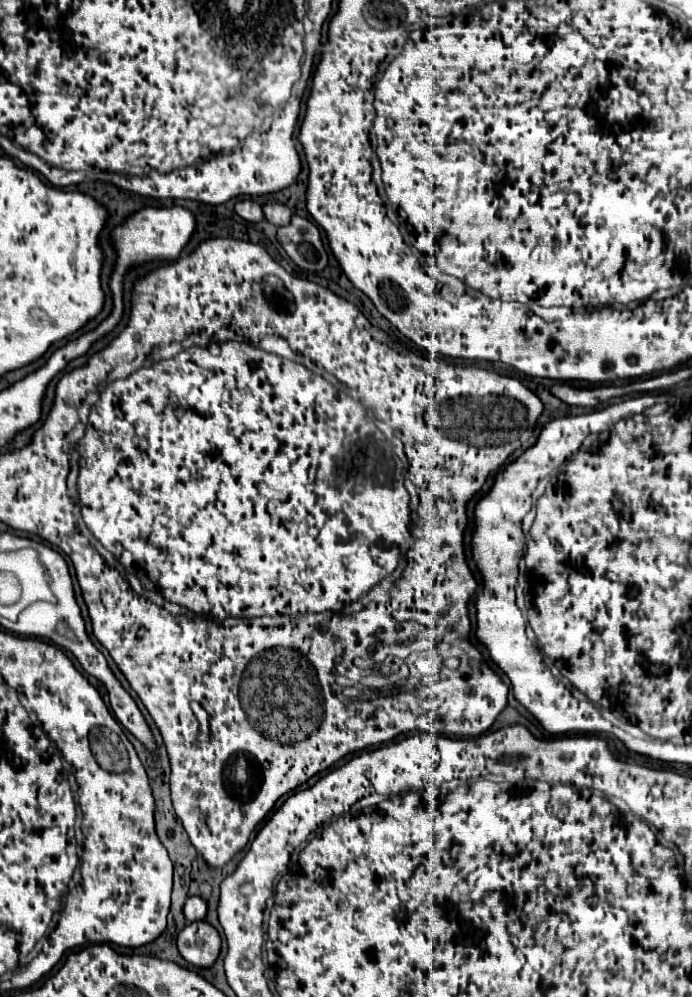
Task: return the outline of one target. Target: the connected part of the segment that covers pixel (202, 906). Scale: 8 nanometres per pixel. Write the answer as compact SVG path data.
M190 896L184 904L184 916L188 922L198 922L206 918L206 902L200 896Z

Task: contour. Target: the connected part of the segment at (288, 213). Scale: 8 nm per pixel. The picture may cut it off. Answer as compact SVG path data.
M264 204L264 214L266 214L268 222L272 222L276 226L286 226L292 218L292 210L284 204Z

